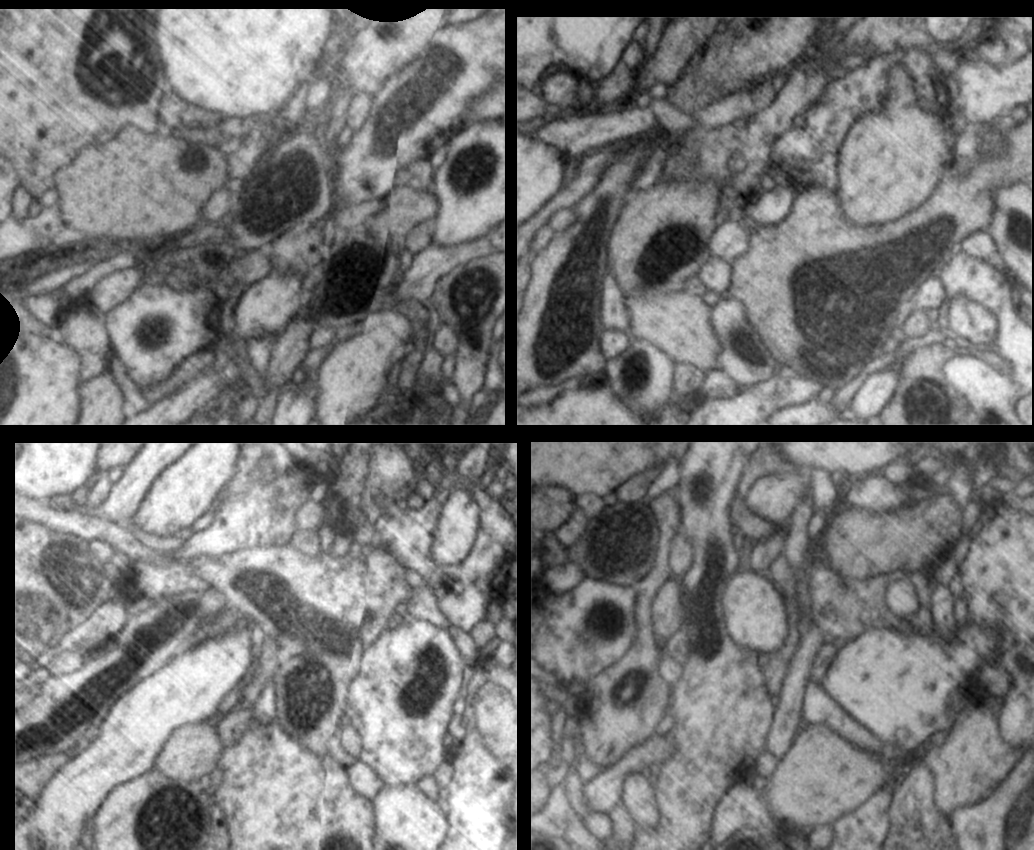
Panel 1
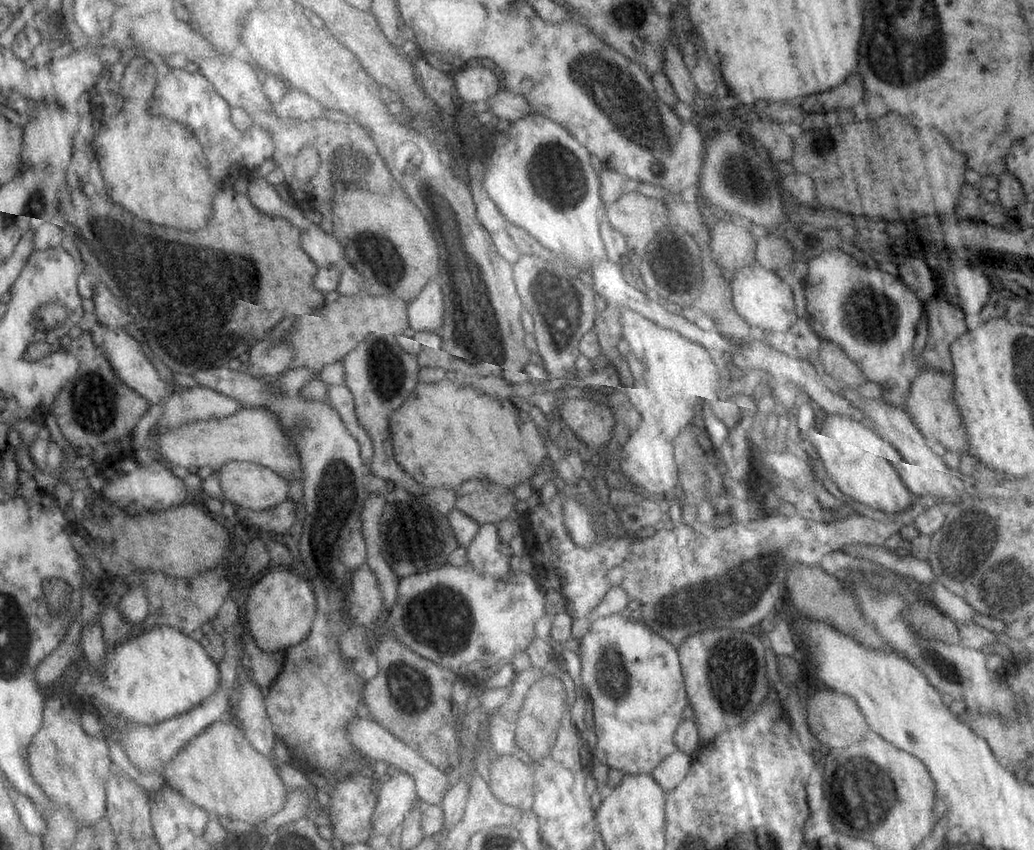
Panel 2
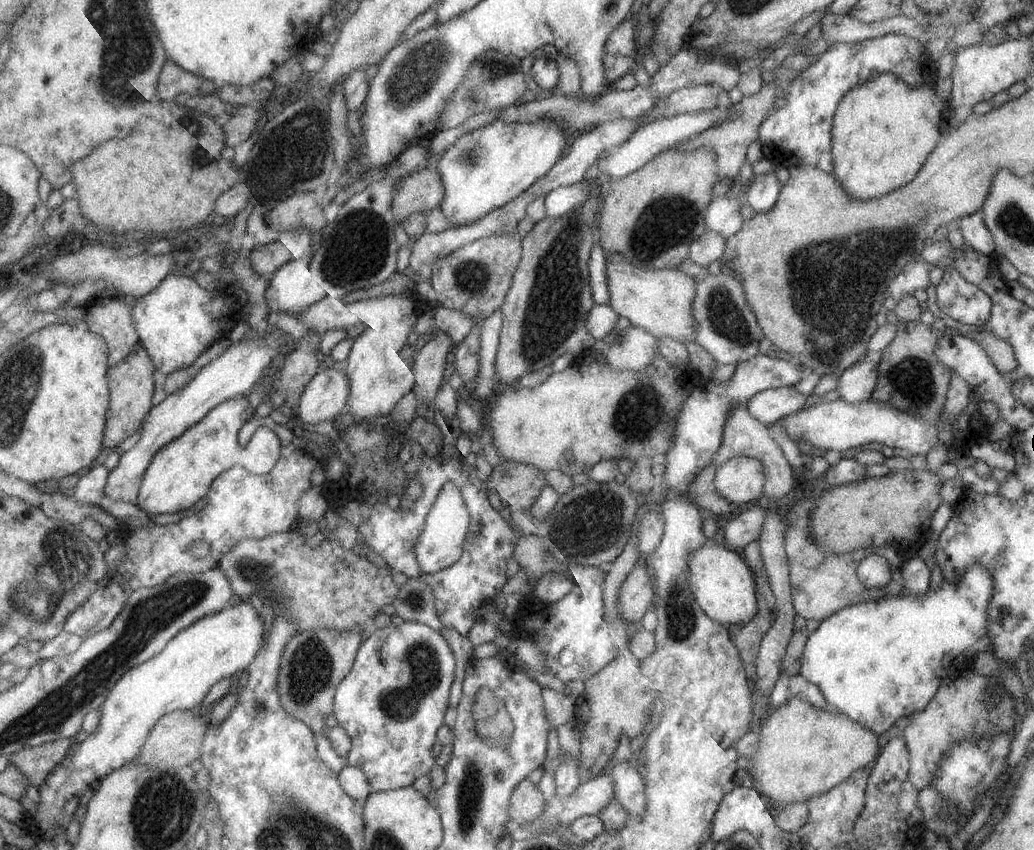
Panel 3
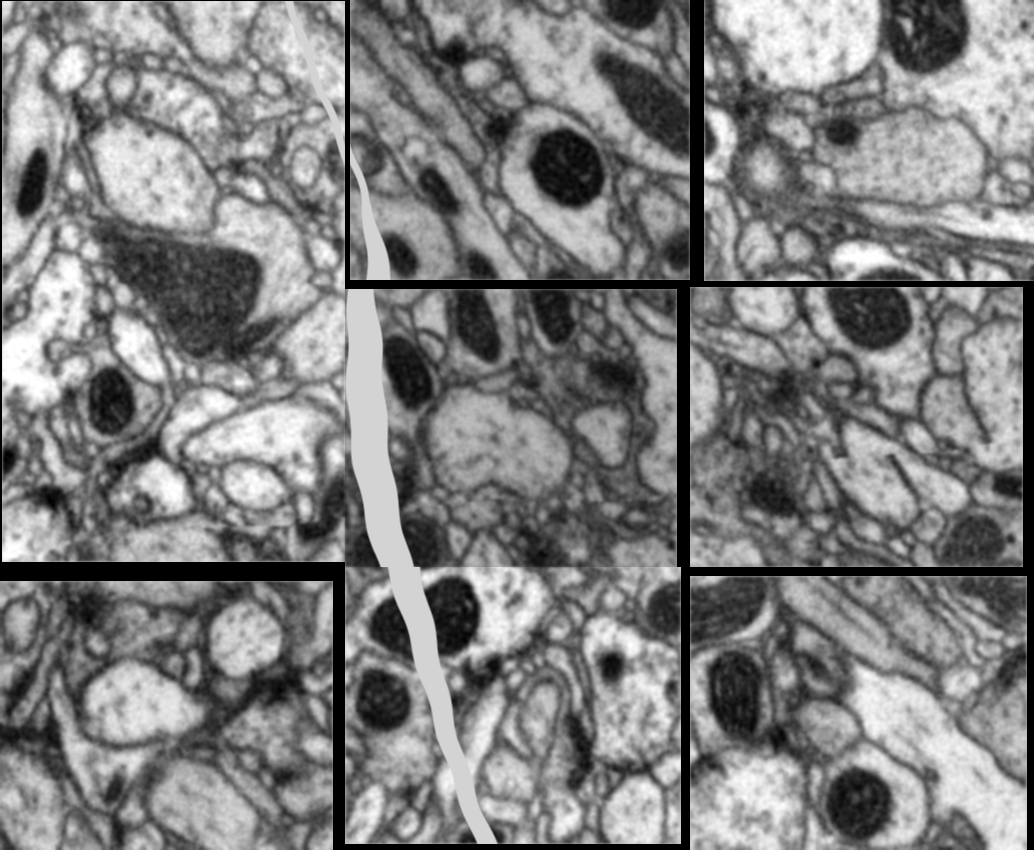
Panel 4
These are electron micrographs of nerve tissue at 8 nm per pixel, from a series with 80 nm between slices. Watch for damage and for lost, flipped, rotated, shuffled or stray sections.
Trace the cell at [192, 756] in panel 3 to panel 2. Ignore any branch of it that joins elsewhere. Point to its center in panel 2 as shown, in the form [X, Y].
[834, 718]

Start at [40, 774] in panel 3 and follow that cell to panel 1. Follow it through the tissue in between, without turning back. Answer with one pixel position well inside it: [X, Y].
[29, 777]

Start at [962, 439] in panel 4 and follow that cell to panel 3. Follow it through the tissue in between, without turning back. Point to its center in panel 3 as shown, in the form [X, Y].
[130, 383]

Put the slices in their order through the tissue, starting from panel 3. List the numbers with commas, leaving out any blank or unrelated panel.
3, 1, 2, 4

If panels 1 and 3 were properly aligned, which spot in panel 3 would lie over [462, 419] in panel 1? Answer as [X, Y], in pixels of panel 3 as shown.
[463, 408]

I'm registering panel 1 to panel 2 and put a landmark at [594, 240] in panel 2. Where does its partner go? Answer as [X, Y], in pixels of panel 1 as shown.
[438, 236]

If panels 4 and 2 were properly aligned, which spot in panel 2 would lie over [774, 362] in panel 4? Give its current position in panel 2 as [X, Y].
[775, 366]

